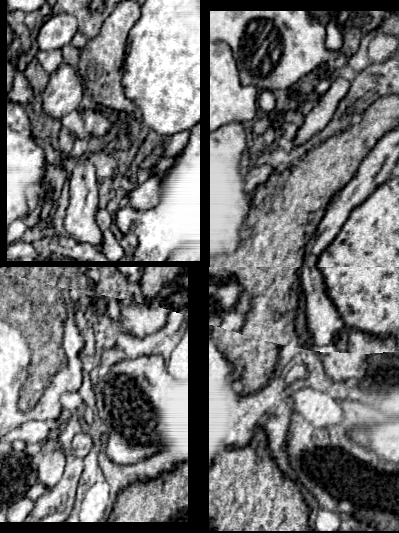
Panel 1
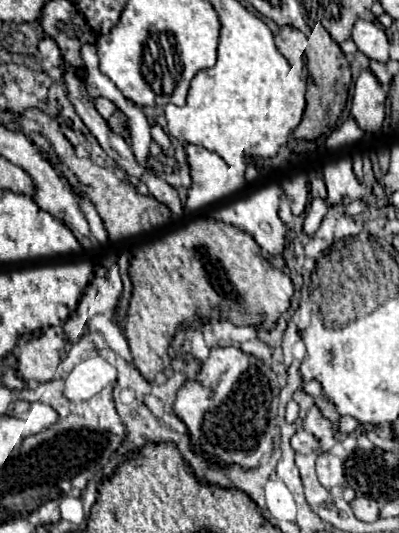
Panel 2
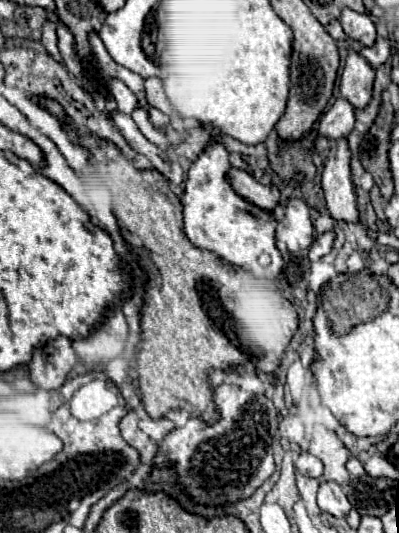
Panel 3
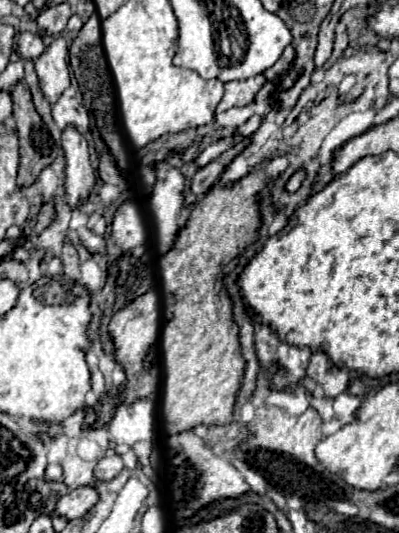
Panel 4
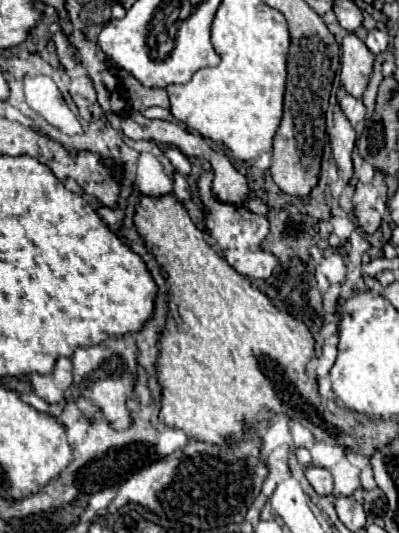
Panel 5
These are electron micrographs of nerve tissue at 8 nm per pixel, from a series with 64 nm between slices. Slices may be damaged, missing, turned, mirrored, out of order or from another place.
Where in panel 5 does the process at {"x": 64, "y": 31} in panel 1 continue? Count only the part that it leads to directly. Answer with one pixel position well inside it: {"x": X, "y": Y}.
{"x": 348, "y": 14}

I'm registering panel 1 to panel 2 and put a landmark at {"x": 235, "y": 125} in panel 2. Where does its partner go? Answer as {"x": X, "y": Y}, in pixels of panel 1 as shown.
{"x": 184, "y": 87}

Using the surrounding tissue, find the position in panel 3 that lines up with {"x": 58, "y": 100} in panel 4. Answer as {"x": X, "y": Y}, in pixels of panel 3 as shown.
{"x": 353, "y": 102}

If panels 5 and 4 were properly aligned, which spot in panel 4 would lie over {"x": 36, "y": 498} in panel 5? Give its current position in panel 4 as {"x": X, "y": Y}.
{"x": 346, "y": 500}

